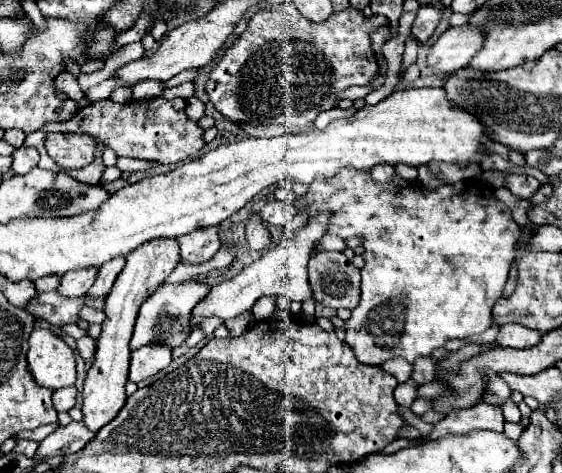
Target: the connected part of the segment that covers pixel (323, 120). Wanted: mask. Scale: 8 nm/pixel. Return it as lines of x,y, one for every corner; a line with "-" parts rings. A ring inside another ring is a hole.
336,107
336,109
330,109
330,111
324,111
324,113
320,113
318,117
316,117
316,127
318,129
324,129
326,125
330,125
332,121
336,121
336,119
342,119
342,117
352,117
356,113
356,109
340,109
340,107

